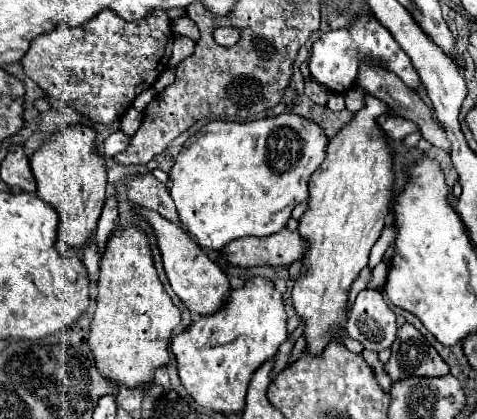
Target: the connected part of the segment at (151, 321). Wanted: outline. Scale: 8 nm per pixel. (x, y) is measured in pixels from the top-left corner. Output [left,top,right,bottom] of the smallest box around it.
[89,227,181,387]

